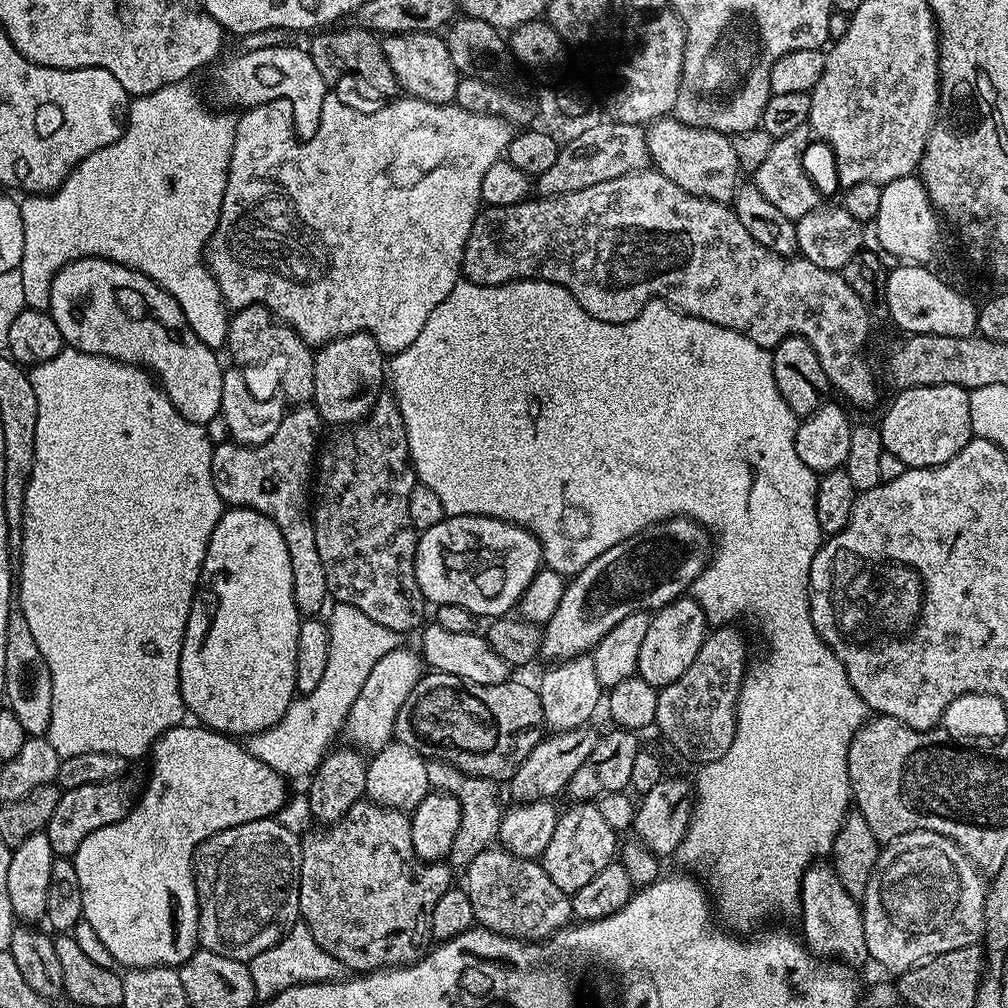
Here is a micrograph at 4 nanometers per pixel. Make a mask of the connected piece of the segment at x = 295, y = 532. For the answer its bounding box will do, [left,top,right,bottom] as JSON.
[212,406,330,618]

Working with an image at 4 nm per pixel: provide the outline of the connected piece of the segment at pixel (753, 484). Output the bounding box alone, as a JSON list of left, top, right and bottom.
[386,279,870,930]

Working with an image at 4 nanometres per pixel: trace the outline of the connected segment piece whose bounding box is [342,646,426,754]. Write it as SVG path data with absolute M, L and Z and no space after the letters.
M407 646L390 650L386 658L370 668L370 678L366 678L362 694L354 698L354 706L350 706L350 714L342 729L343 739L348 739L345 741L351 747L365 754L374 754L393 743L398 710L402 710L402 702L406 702L410 690L414 690L425 671L426 665L419 651L412 649L411 652Z

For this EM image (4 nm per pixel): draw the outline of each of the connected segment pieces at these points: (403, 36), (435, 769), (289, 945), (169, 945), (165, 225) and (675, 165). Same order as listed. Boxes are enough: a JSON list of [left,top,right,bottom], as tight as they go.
[[380,32,462,104],[426,759,504,866],[247,922,350,1002],[74,722,290,969],[20,83,237,342],[646,118,742,204]]

